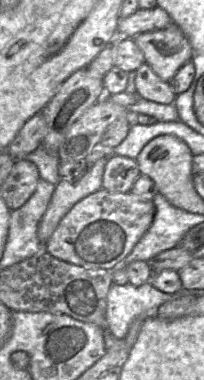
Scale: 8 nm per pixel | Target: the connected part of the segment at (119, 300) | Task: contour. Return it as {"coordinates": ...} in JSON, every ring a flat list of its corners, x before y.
{"coordinates":[[149,282,140,286,112,284,107,294,107,327,115,338,124,339,135,319,154,316,162,304,178,295,163,293]]}

